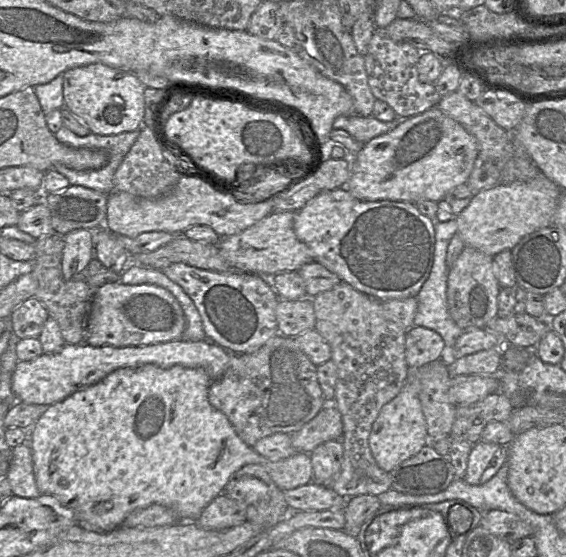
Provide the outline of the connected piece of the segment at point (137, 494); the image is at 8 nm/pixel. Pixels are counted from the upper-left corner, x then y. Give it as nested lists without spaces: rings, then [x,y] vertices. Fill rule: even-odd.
[[[151,364],[137,368],[121,368],[107,375],[100,382],[75,392],[61,402],[50,405],[39,420],[28,430],[28,444],[32,452],[34,476],[41,495],[54,495],[63,505],[74,512],[78,521],[77,524],[86,525],[93,530],[111,531],[121,526],[131,512],[152,504],[161,504],[173,509],[180,518],[180,522],[194,522],[204,508],[224,492],[232,476],[248,464],[264,466],[274,483],[282,491],[313,482],[313,468],[309,454],[296,452],[289,458],[271,461],[243,442],[225,414],[210,404],[208,391],[212,382],[213,379],[203,368],[187,368],[177,365],[163,369]]]

